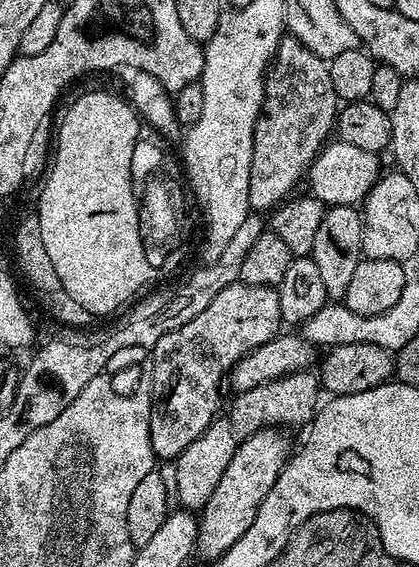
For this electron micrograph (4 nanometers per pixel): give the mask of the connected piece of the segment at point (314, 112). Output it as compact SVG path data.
M283 37L266 71L262 115L254 125L252 168L248 180L251 211L270 212L291 197L294 184L309 169L336 126L340 103L332 88L327 59L316 56L300 39Z

